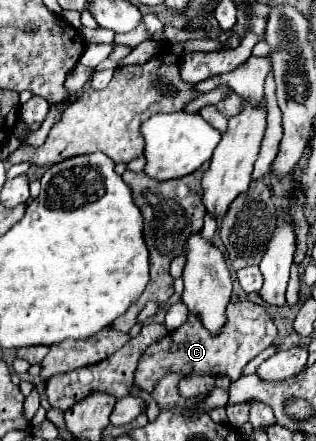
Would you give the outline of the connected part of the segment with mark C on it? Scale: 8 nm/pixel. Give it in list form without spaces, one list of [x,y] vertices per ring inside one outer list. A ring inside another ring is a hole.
[[[240,300],[240,302],[230,302],[226,308],[226,328],[222,328],[224,332],[218,336],[210,336],[202,324],[198,324],[198,320],[188,320],[186,324],[182,324],[178,330],[170,332],[168,336],[164,336],[160,342],[150,344],[150,348],[142,354],[142,360],[138,362],[138,368],[134,372],[134,382],[144,388],[146,392],[152,392],[154,384],[158,384],[158,380],[166,374],[166,372],[182,372],[182,376],[188,374],[226,374],[234,380],[238,380],[242,376],[242,368],[262,350],[266,350],[278,330],[272,322],[272,318],[268,316],[266,308],[250,302],[250,300]]]

